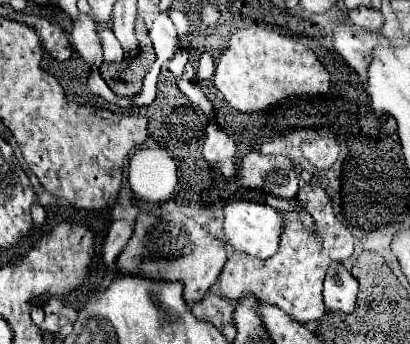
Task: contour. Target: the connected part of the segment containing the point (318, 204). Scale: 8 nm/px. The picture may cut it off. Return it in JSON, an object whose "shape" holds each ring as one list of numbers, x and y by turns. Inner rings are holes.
{"shape":[[304,185,296,195,296,209,278,211,284,221,284,229,280,235,280,249,270,259,256,257,228,257,218,283,220,295,228,301,238,301,240,297,254,295,258,301,272,303,288,313,298,323,318,321,324,313,322,301,322,281,326,277,326,269,332,261,346,261,352,257,354,237,352,233,336,219,330,195,318,185],[302,211,308,211,314,219,314,233,304,229,300,221]]}

